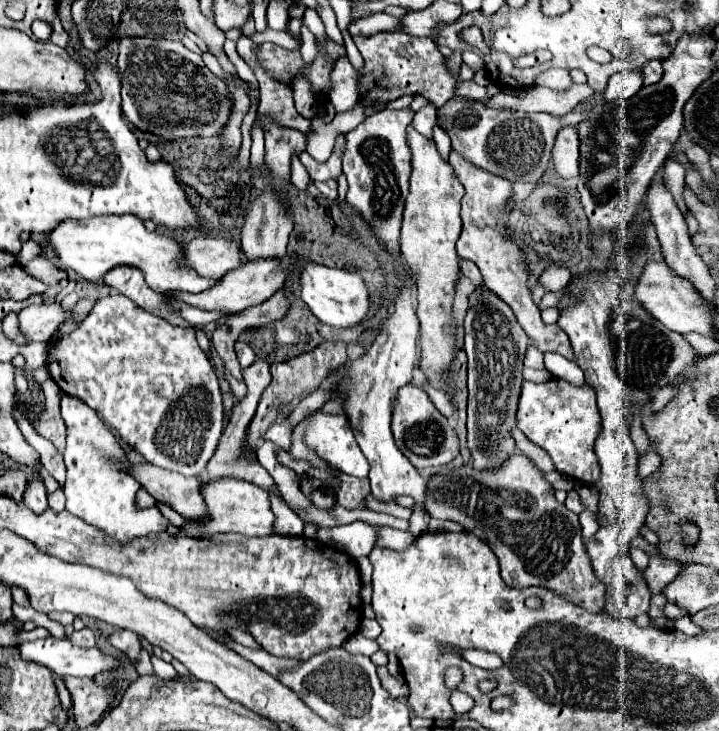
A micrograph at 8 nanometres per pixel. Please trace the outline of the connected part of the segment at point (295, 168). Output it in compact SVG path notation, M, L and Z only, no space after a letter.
M294 156L292 158L292 182L294 182L294 186L306 188L308 186L308 180L310 180L310 176L308 176L306 168L300 164L300 158Z

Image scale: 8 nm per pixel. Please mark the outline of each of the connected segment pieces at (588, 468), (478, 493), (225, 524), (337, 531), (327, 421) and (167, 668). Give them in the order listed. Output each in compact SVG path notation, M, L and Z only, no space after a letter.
M552 378L544 384L524 382L518 406L518 428L552 456L558 472L580 482L600 480L600 464L594 454L594 442L602 430L602 418L596 406L596 392L588 384L574 386L560 378Z
M512 454L498 472L478 472L472 466L462 466L430 476L426 512L438 520L454 520L488 542L500 560L502 580L508 586L554 588L586 610L602 610L606 586L596 578L588 560L578 516L554 498L554 488L528 456Z
M216 478L212 482L202 482L200 494L206 502L210 518L204 522L186 520L184 526L180 528L180 534L192 538L202 538L218 532L238 532L244 536L272 534L272 510L268 506L268 492L262 490L260 486L254 486L252 482L240 478Z
M352 522L346 526L334 526L334 528L318 528L316 540L320 542L346 542L346 546L352 550L352 556L366 556L374 548L376 542L376 526L366 522Z
M308 412L310 420L306 428L306 444L314 448L334 468L364 478L368 476L368 460L364 458L352 430L344 416L330 416L320 412Z
M150 656L150 660L152 660L152 666L154 666L154 674L158 676L158 678L164 678L164 680L170 680L170 678L178 678L178 674L176 674L176 670L174 670L174 666L172 664L166 664L164 660L160 660L158 656Z

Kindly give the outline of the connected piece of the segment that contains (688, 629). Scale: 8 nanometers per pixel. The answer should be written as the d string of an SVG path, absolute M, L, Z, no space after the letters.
M683 616L676 619L674 621L674 629L680 632L684 632L684 634L690 634L690 636L694 636L694 634L698 634L698 632L700 632L700 628L692 624L690 616Z

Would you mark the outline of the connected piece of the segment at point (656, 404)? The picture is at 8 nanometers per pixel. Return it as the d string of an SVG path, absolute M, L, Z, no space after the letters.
M666 386L666 388L660 388L658 392L656 392L656 396L652 398L652 402L650 402L650 412L660 412L666 404L668 404L668 400L674 396L674 388L672 386Z

